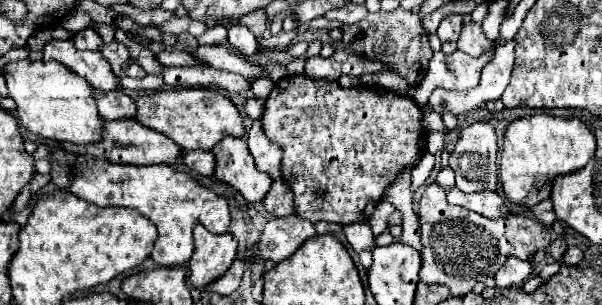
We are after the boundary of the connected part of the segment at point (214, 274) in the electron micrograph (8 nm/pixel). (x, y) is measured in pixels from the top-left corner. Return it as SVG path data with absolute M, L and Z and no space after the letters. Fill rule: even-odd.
M195 226L195 252L189 260L189 282L205 288L211 280L223 276L235 260L237 240L231 234L211 234L205 226Z

